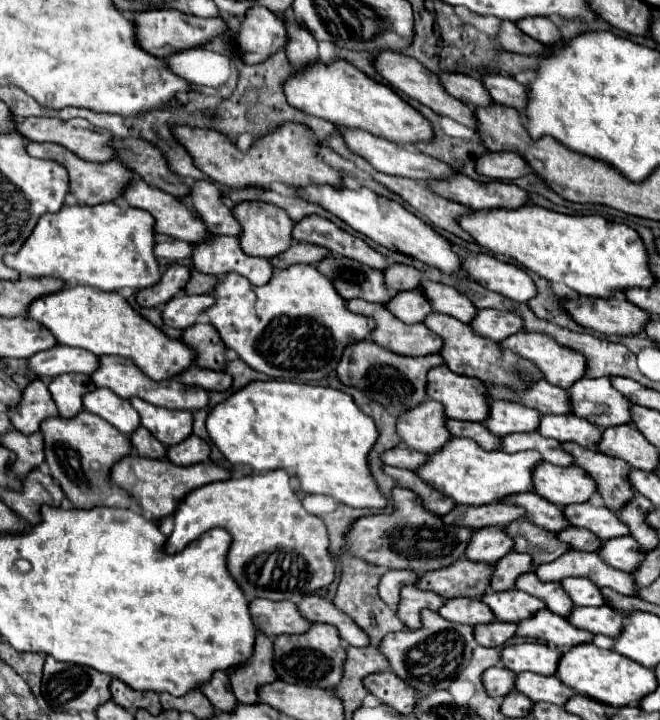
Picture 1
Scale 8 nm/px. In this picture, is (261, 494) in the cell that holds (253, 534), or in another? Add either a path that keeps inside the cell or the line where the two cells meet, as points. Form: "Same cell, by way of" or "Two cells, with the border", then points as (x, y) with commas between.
Same cell, by way of (258, 511)

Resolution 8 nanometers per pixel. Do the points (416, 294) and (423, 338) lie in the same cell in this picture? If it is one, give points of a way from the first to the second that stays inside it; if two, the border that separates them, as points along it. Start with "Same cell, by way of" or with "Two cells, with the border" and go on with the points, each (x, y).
Two cells, with the border (384, 304), (384, 307), (392, 315), (395, 315), (404, 323), (423, 323)

